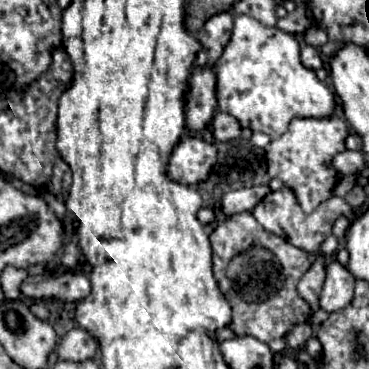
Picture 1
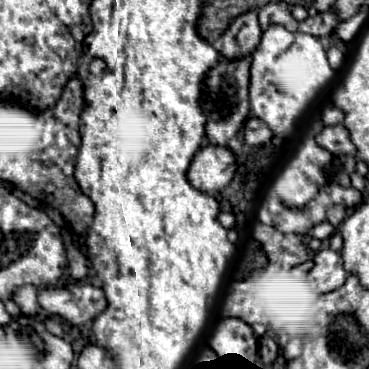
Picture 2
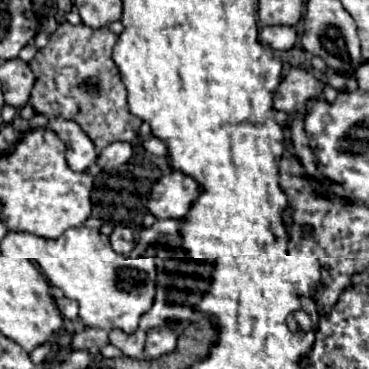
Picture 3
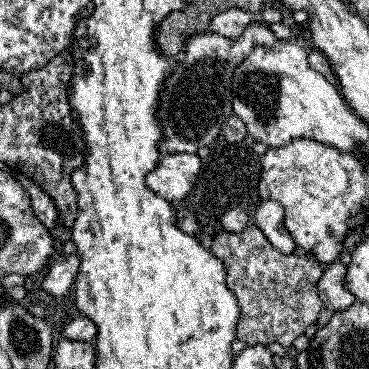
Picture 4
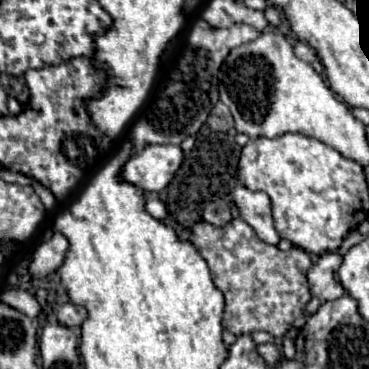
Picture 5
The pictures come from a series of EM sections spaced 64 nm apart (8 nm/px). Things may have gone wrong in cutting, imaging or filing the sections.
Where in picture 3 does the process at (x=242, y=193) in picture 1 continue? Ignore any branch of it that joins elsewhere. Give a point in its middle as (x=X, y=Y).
(x=115, y=154)

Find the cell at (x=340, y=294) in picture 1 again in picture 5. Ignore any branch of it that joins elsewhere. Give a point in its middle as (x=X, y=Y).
(x=323, y=278)

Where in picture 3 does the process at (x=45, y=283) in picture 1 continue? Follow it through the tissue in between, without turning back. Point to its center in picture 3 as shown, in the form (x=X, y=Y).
(x=297, y=86)

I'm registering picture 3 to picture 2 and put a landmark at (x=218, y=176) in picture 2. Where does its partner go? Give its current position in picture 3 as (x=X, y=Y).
(x=158, y=190)

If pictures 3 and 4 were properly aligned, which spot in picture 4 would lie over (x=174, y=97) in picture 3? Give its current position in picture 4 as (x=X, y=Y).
(x=179, y=273)

